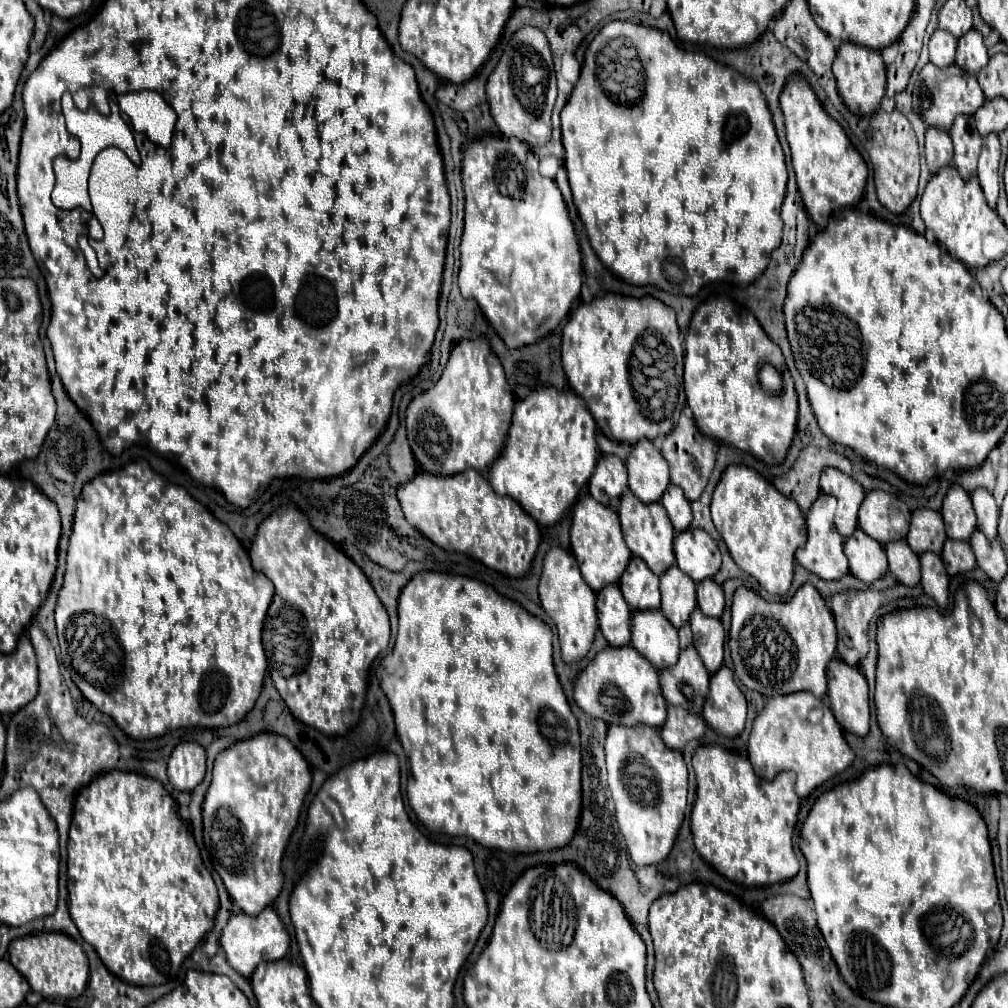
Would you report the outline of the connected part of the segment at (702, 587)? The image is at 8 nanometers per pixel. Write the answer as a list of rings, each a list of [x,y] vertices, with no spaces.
[[[706,579],[704,583],[698,583],[698,607],[704,611],[704,615],[710,617],[720,617],[726,603],[724,603],[724,593],[718,583],[712,579]]]

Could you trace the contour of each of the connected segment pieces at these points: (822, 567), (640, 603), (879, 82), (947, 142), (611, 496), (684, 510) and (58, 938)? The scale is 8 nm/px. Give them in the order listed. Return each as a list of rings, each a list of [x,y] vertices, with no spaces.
[[[820,495],[820,499],[816,499],[816,503],[812,505],[812,511],[808,511],[806,515],[806,525],[808,525],[808,541],[804,547],[800,547],[796,551],[796,561],[816,573],[822,579],[834,581],[840,579],[842,575],[848,573],[848,559],[842,551],[844,547],[844,539],[838,535],[838,531],[834,529],[834,511],[836,511],[836,499],[832,499],[830,495]]]
[[[632,559],[626,567],[620,589],[624,593],[626,603],[634,611],[642,609],[660,609],[660,591],[658,591],[658,577],[648,569],[642,559]]]
[[[842,43],[834,61],[834,77],[840,97],[854,115],[872,115],[880,107],[886,89],[886,65],[880,51],[872,51],[854,43]]]
[[[934,127],[926,129],[926,145],[924,145],[926,161],[930,167],[930,173],[938,173],[942,167],[952,165],[952,139],[948,133],[938,131]]]
[[[602,455],[598,459],[596,471],[588,483],[590,495],[604,505],[616,503],[628,483],[628,473],[626,465],[616,457],[616,455]]]
[[[668,485],[668,489],[662,495],[662,505],[668,511],[668,517],[676,529],[676,533],[682,533],[684,529],[690,527],[692,523],[692,509],[688,499],[684,497],[684,493],[680,491],[680,487],[676,485]]]
[[[36,933],[14,939],[8,947],[10,963],[28,979],[32,991],[44,997],[80,997],[88,983],[88,957],[84,949],[64,933]]]

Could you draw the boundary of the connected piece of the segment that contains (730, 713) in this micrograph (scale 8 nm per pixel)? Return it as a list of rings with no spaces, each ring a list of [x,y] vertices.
[[[722,667],[710,677],[710,693],[702,715],[714,731],[726,737],[738,737],[744,731],[746,697],[728,667]]]

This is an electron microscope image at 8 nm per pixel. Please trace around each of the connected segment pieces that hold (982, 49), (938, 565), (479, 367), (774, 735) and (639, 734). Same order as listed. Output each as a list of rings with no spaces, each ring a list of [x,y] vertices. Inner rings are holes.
[[[970,29],[964,37],[960,37],[958,41],[958,49],[956,49],[956,65],[962,67],[966,73],[976,75],[984,65],[988,63],[988,53],[986,53],[986,45],[984,45],[984,37]]]
[[[924,553],[920,555],[920,563],[922,563],[922,587],[924,593],[930,595],[940,607],[948,607],[948,573],[944,569],[944,563],[940,559],[940,555],[932,555],[932,553]]]
[[[480,339],[480,341],[460,341],[446,363],[446,369],[438,383],[418,395],[406,413],[406,425],[408,425],[408,441],[412,447],[412,453],[420,465],[422,471],[434,473],[434,475],[454,475],[464,469],[476,469],[482,471],[484,467],[492,465],[496,455],[502,453],[506,435],[508,435],[508,425],[512,419],[512,409],[514,409],[514,395],[512,389],[506,383],[504,369],[498,361],[498,357],[490,351],[490,345]]]
[[[800,691],[772,697],[756,715],[748,741],[748,759],[756,775],[766,781],[772,781],[780,771],[794,771],[798,775],[796,793],[804,799],[818,785],[848,769],[854,751],[848,747],[832,709],[810,691]]]
[[[610,725],[604,747],[614,817],[626,839],[630,859],[636,865],[658,865],[672,851],[684,821],[688,771],[682,753],[668,751],[660,739],[660,731],[654,727]]]

